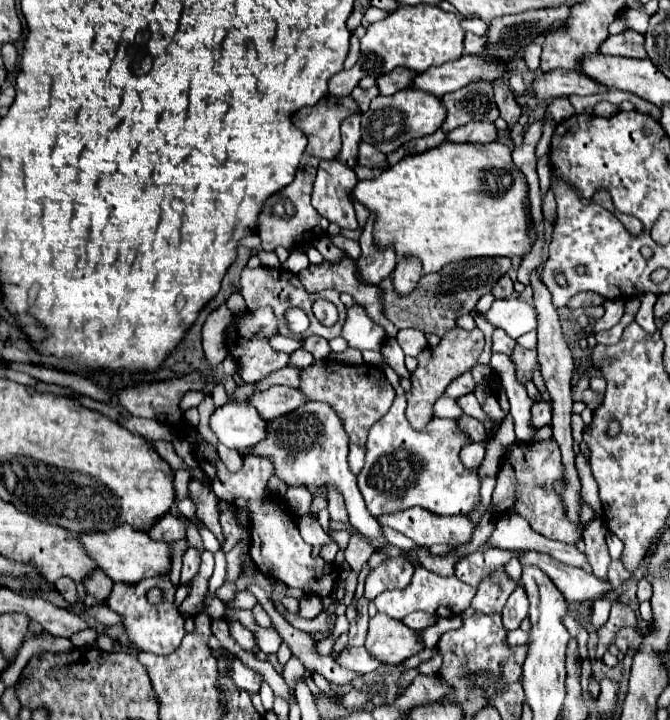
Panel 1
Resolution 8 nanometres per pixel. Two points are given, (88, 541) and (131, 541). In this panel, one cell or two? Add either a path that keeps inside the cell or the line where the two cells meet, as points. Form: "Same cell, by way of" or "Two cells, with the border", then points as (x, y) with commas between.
Same cell, by way of (117, 551)

